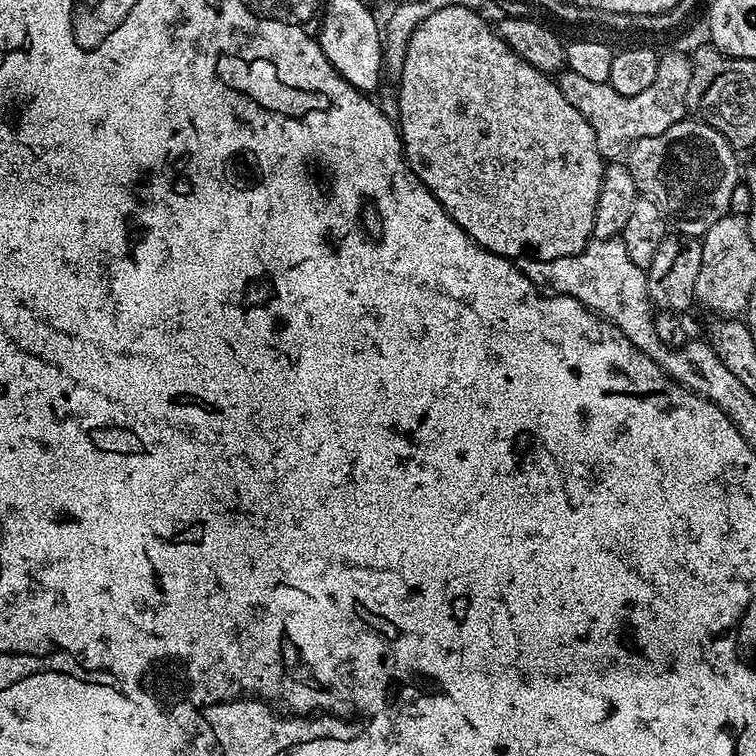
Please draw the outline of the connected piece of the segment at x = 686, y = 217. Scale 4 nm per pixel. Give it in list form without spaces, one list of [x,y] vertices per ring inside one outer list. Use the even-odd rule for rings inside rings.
[[[695,118],[679,120],[670,130],[654,134],[654,138],[642,138],[626,153],[626,163],[630,175],[634,177],[637,193],[645,200],[654,201],[664,211],[665,217],[674,225],[675,231],[687,236],[703,237],[714,222],[718,222],[730,212],[730,194],[734,194],[742,180],[741,165],[736,165],[737,149],[718,130],[703,124]]]

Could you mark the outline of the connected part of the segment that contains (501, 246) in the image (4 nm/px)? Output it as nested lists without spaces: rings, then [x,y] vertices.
[[[446,6],[417,26],[406,46],[405,64],[398,75],[398,131],[404,142],[404,157],[408,159],[408,168],[432,191],[434,198],[438,198],[438,202],[446,210],[446,214],[450,214],[450,218],[454,218],[454,222],[462,226],[466,235],[494,255],[519,258],[531,254],[538,260],[578,255],[593,239],[592,227],[596,217],[598,190],[602,186],[605,157],[601,156],[598,150],[598,142],[590,122],[586,122],[586,118],[582,118],[582,114],[578,114],[578,110],[574,110],[574,106],[566,102],[566,98],[562,98],[559,83],[549,73],[540,72],[516,54],[502,39],[497,29],[492,24],[488,25],[480,14],[475,8]]]

